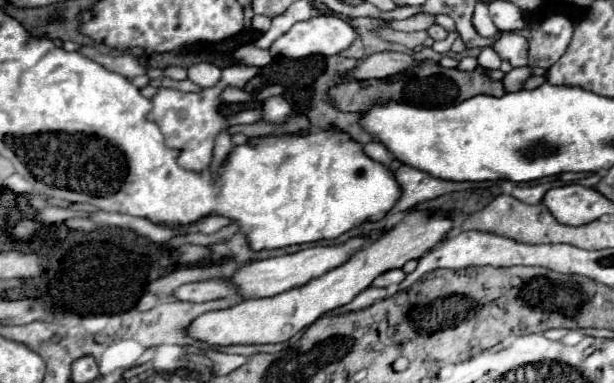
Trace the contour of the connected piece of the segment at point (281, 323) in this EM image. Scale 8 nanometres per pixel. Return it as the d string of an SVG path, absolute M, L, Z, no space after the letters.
M425 211L407 213L399 223L395 223L389 231L385 231L383 237L379 237L375 243L359 251L345 265L325 273L319 279L313 279L303 287L289 289L287 293L279 293L275 297L263 297L263 299L247 299L229 309L209 311L191 323L189 335L209 345L263 345L263 343L289 341L295 333L315 323L321 315L351 303L357 297L357 293L361 293L373 283L377 275L391 269L399 269L409 259L419 259L423 253L439 245L447 237L451 227L453 221L443 215L429 215Z

